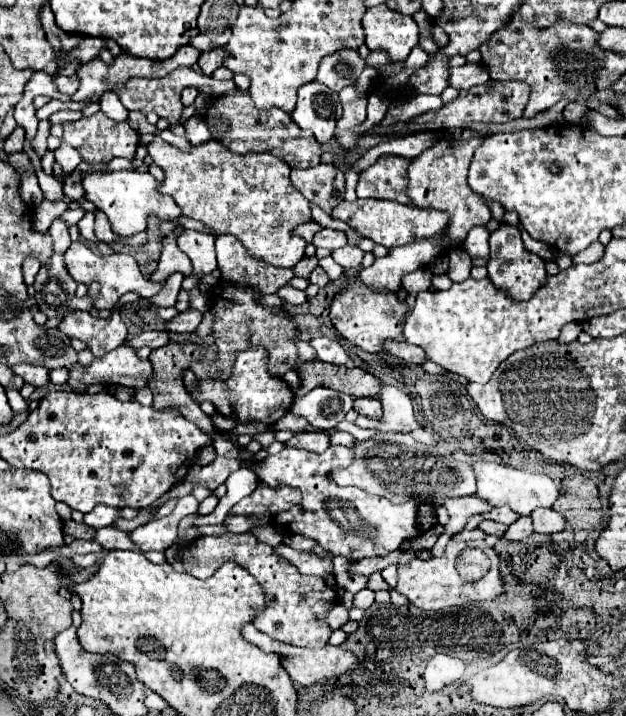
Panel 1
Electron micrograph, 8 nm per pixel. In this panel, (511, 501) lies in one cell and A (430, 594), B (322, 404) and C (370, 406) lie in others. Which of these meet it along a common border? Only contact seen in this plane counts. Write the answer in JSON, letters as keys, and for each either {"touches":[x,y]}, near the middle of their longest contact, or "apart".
{"A":"apart","B":"apart","C":"apart"}

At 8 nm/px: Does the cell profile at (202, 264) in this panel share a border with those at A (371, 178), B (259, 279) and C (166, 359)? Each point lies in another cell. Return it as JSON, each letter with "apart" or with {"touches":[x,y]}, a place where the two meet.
{"A":"apart","B":{"touches":[215,251]},"C":"apart"}

